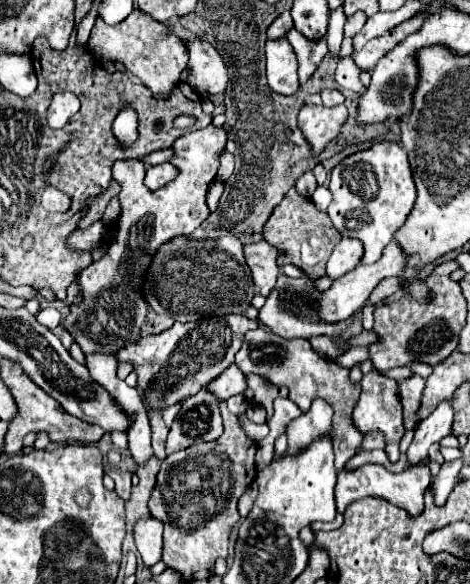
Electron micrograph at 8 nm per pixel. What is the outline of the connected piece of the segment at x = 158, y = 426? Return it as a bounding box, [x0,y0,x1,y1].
[147,409,169,459]

